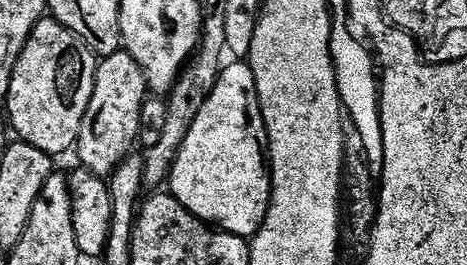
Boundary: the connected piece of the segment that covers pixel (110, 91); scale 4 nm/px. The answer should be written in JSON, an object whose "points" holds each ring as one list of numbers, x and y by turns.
{"points":[[124,49,100,56,95,85,87,113,77,134,75,152,81,158,80,166,92,175,108,177,134,150,141,129,141,107,147,98,147,84,143,69]]}

